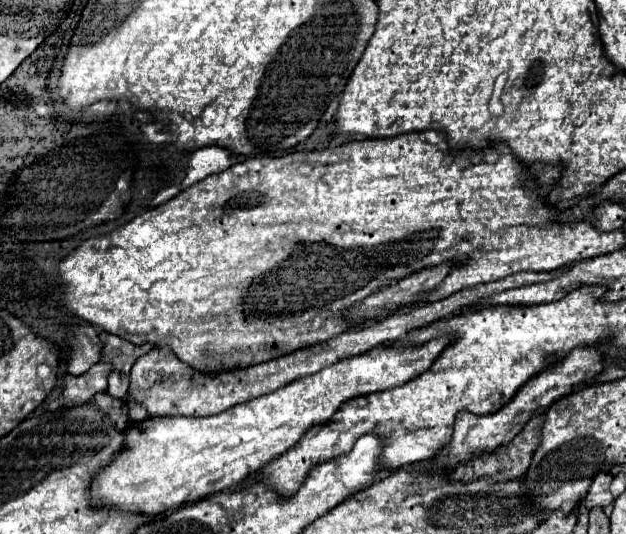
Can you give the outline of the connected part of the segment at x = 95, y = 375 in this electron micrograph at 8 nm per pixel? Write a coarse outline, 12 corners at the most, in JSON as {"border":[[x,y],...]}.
{"border":[[97,363],[81,377],[67,373],[65,405],[83,405],[107,391],[113,365]]}

